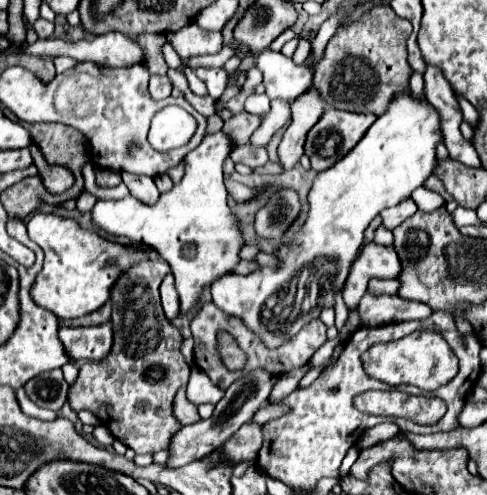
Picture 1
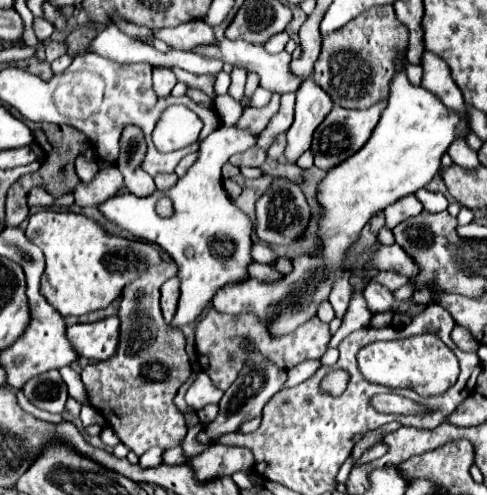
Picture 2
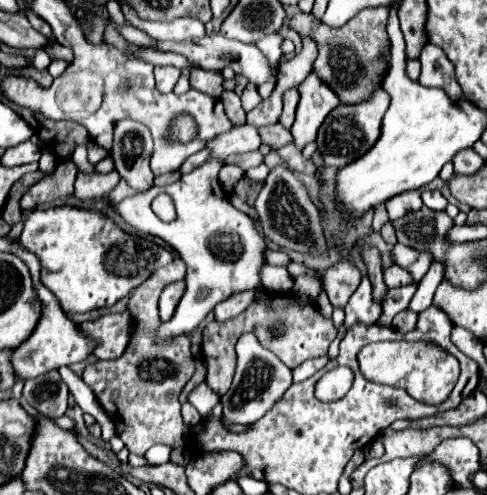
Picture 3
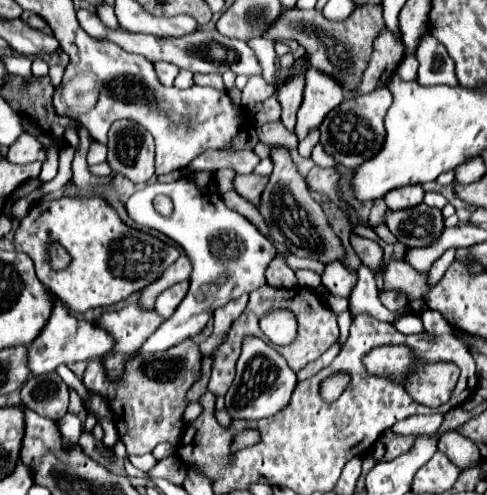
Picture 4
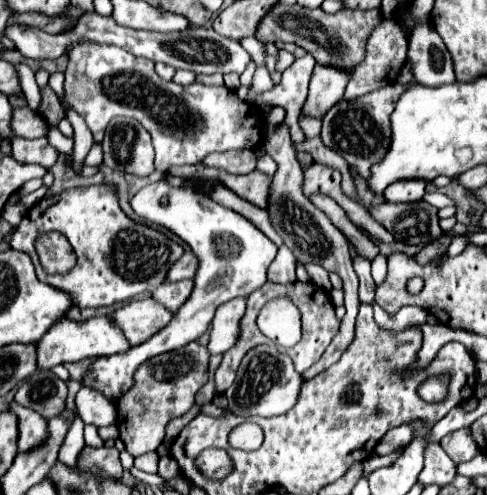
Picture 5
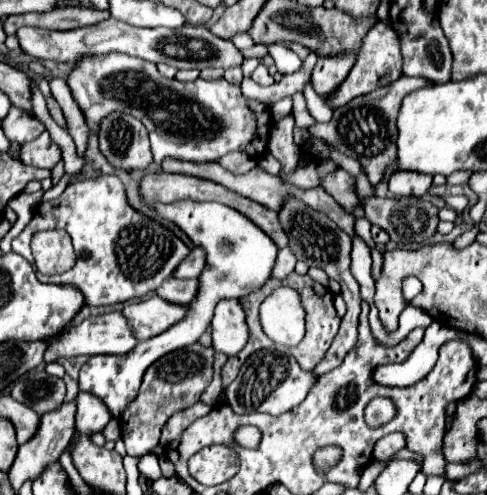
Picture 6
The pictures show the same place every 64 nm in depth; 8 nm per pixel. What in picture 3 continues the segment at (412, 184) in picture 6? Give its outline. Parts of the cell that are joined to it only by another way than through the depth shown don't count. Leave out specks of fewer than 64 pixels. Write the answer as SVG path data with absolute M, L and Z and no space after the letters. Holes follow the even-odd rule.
M412 190L412 192L400 192L396 196L392 196L392 200L388 200L386 204L390 220L402 218L408 212L416 212L422 208L422 198L420 198L420 190Z

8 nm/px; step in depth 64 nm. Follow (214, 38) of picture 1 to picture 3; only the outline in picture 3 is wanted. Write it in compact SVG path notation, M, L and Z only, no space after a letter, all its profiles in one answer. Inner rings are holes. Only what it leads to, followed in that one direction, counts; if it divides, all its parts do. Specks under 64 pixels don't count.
M120 2L120 8L124 12L126 24L146 32L154 40L182 42L182 40L190 40L190 38L202 38L206 34L204 24L200 20L192 20L190 16L184 16L180 20L170 20L170 22L160 22L160 20L148 22L148 20L140 20L136 16L136 10L128 2Z

